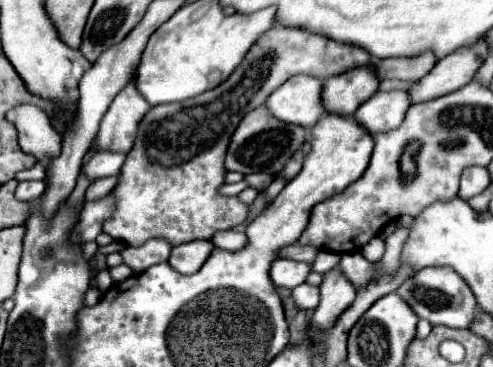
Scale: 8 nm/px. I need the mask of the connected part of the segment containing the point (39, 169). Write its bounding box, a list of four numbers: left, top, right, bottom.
[16,162,46,180]

